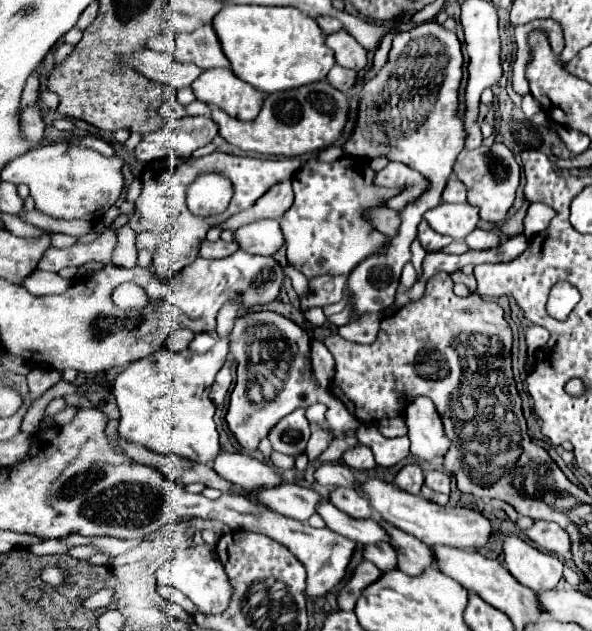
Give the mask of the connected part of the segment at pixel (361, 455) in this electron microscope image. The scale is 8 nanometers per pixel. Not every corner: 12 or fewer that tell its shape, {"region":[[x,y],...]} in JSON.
{"region":[[367,446],[343,454],[355,470],[375,470],[377,462]]}

